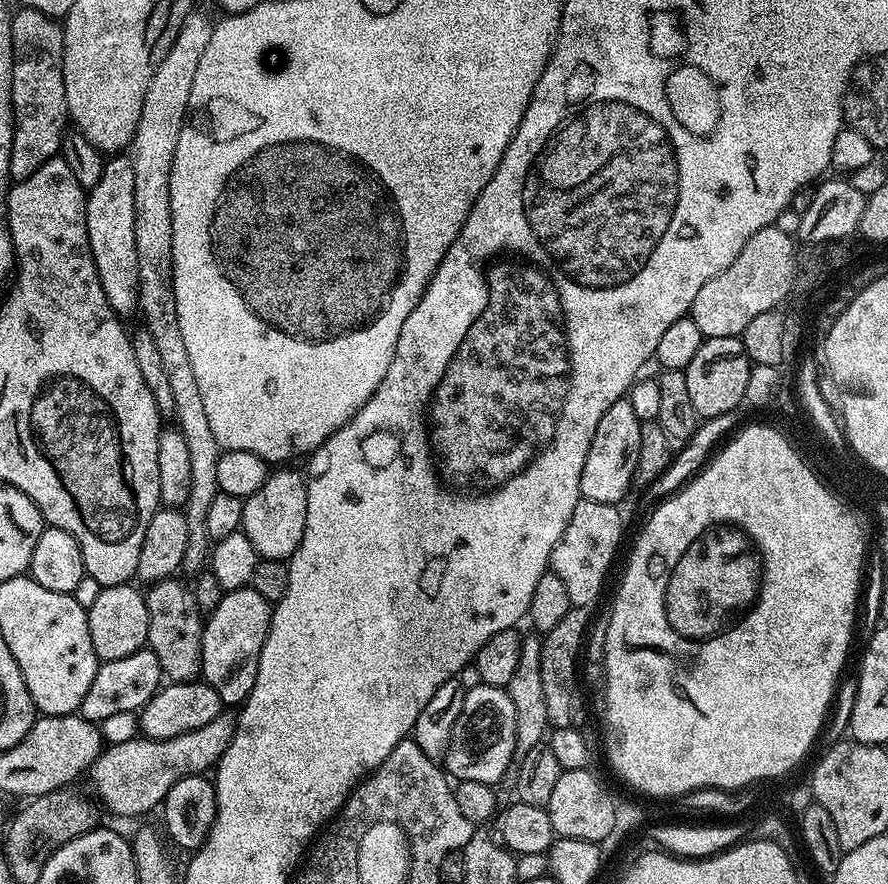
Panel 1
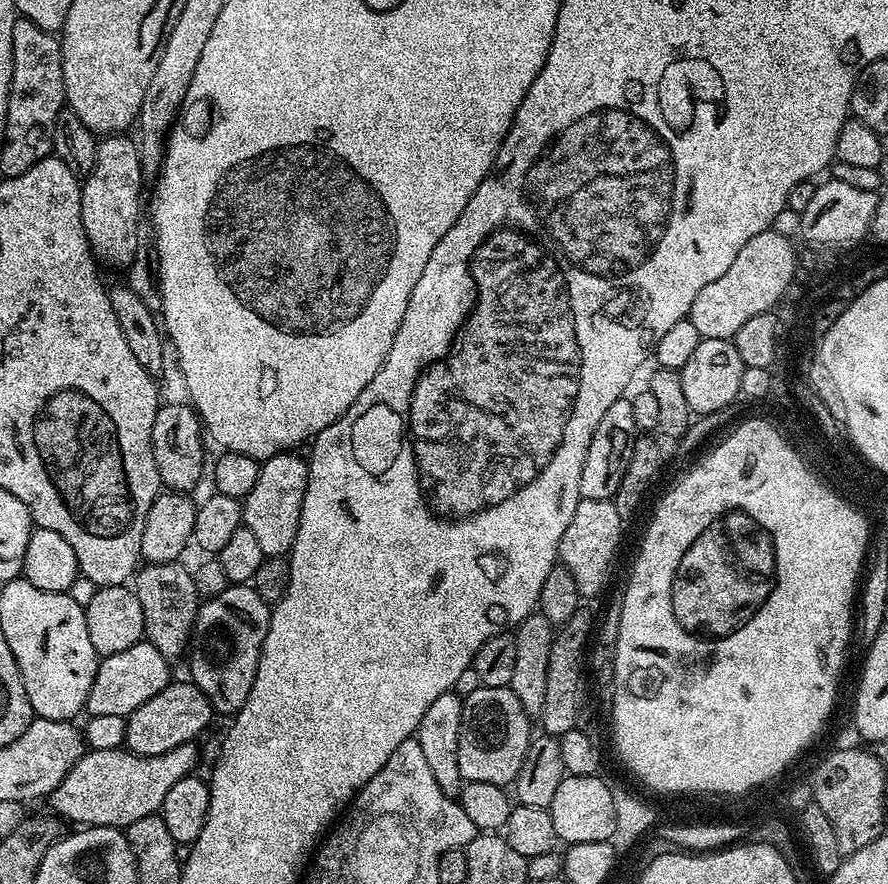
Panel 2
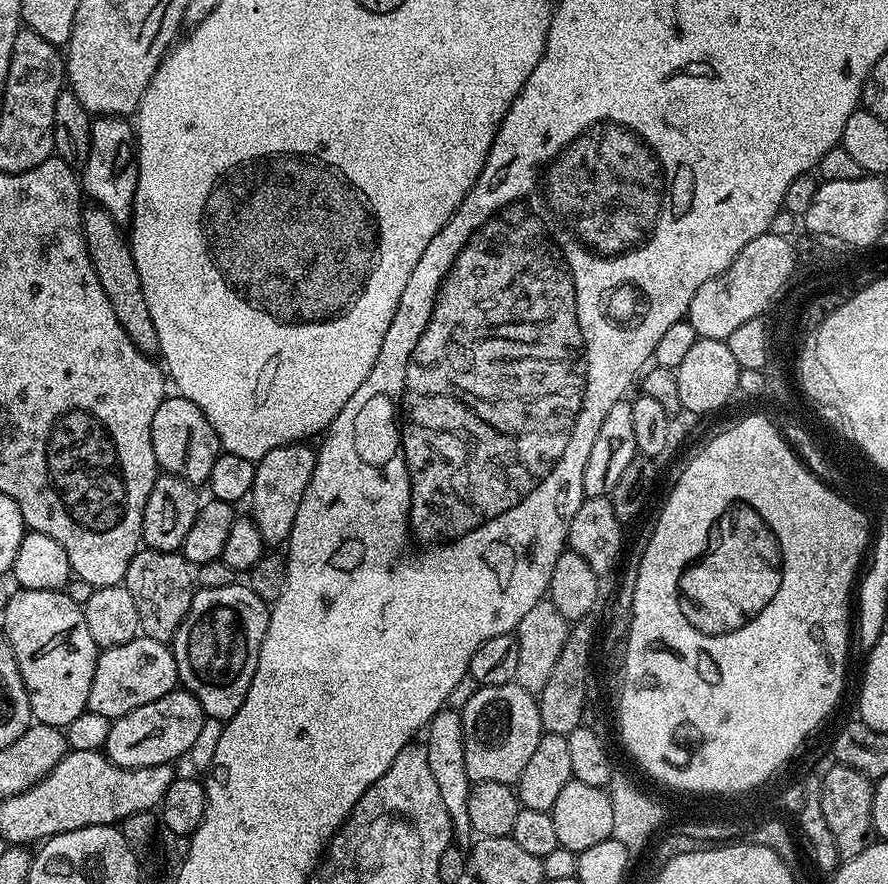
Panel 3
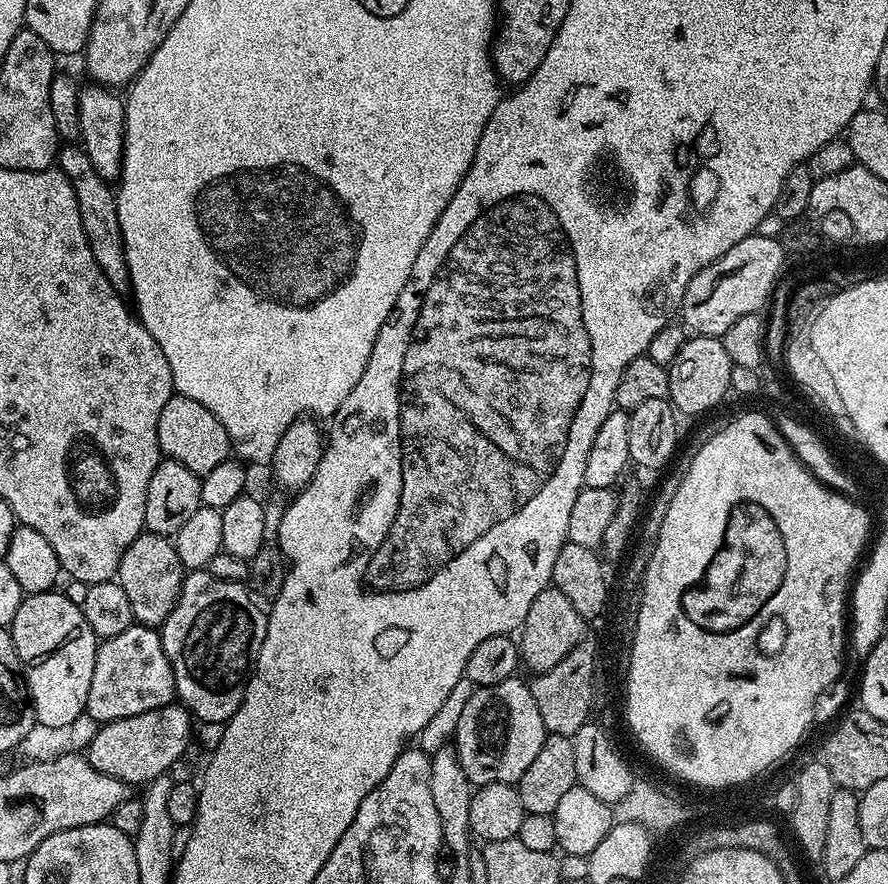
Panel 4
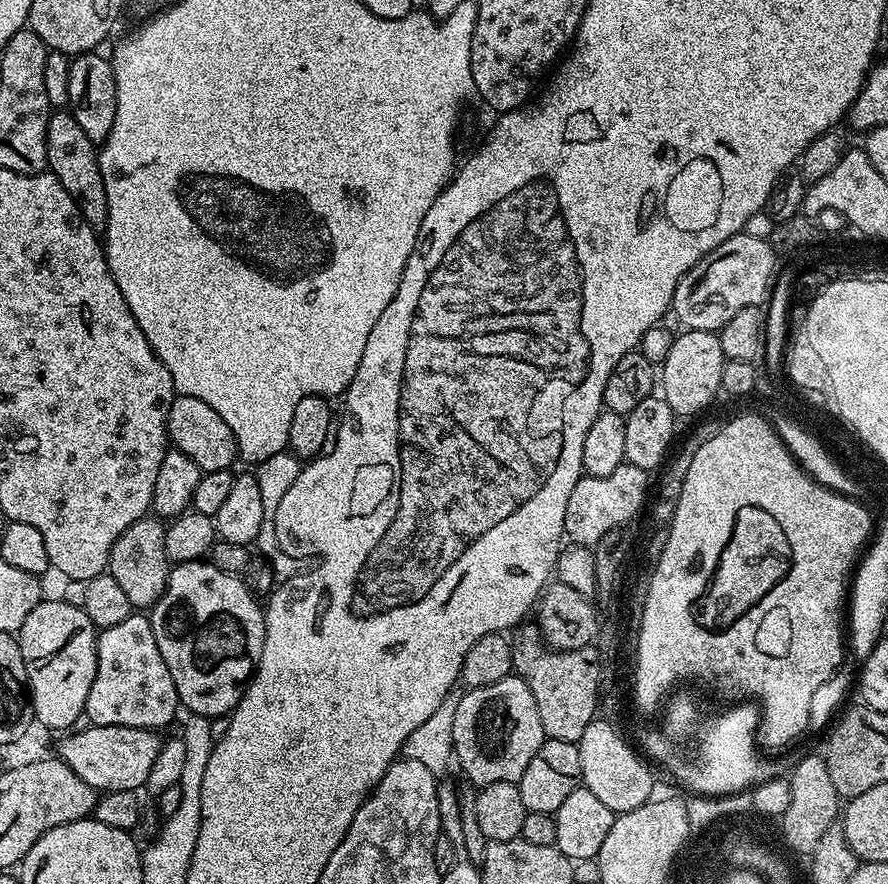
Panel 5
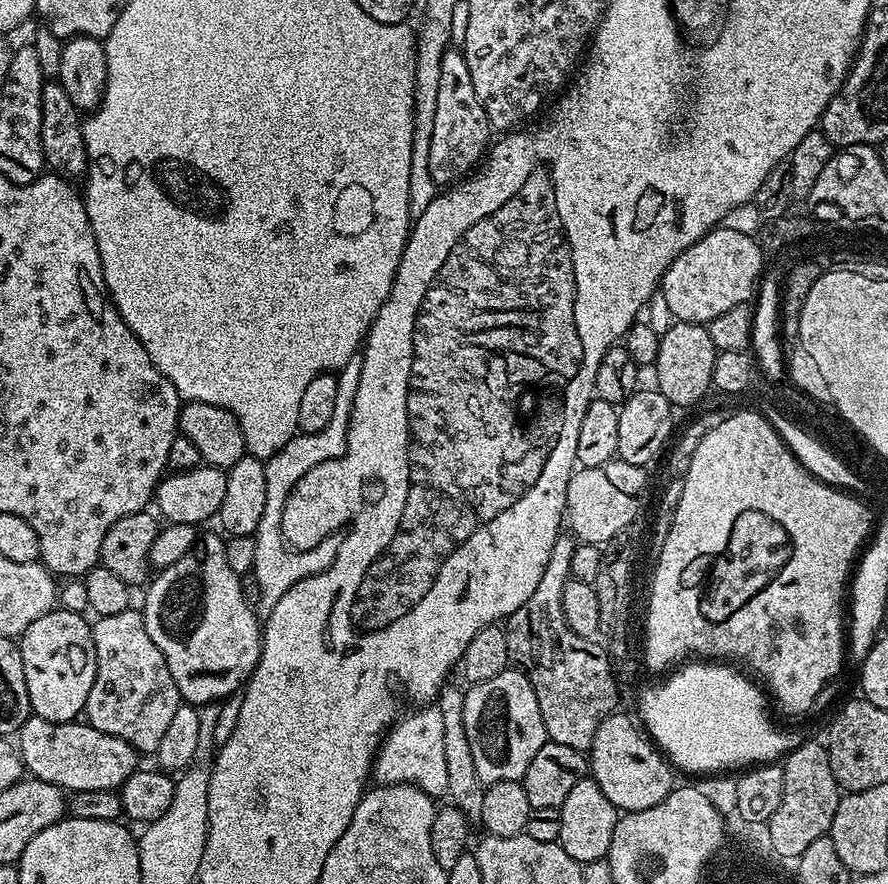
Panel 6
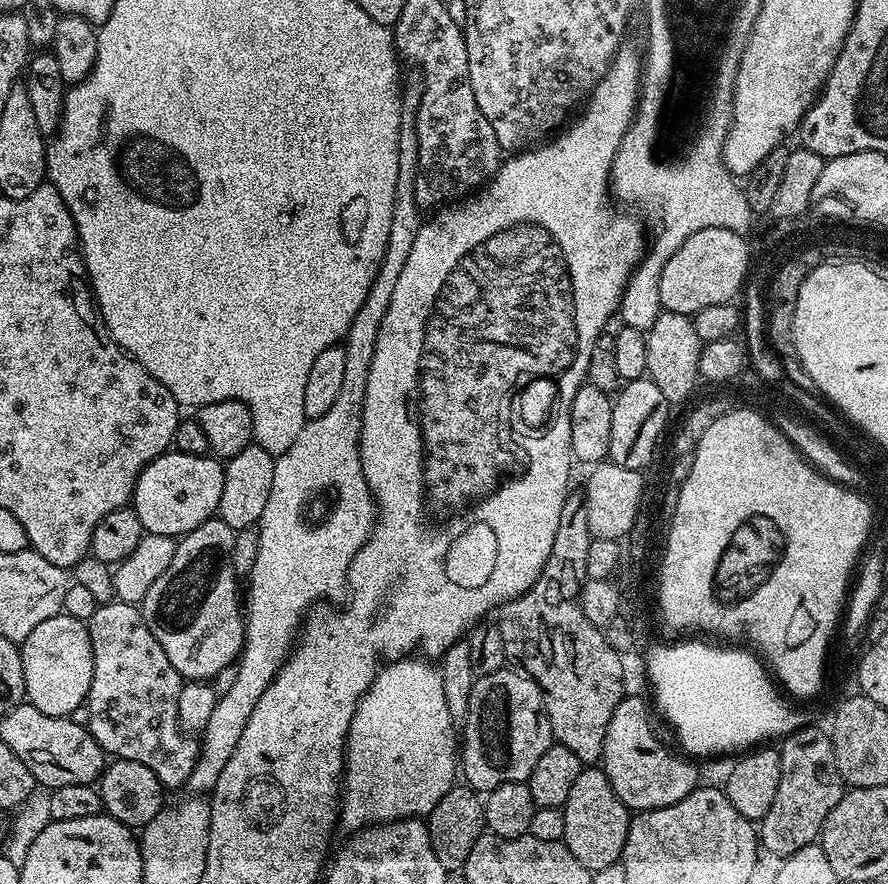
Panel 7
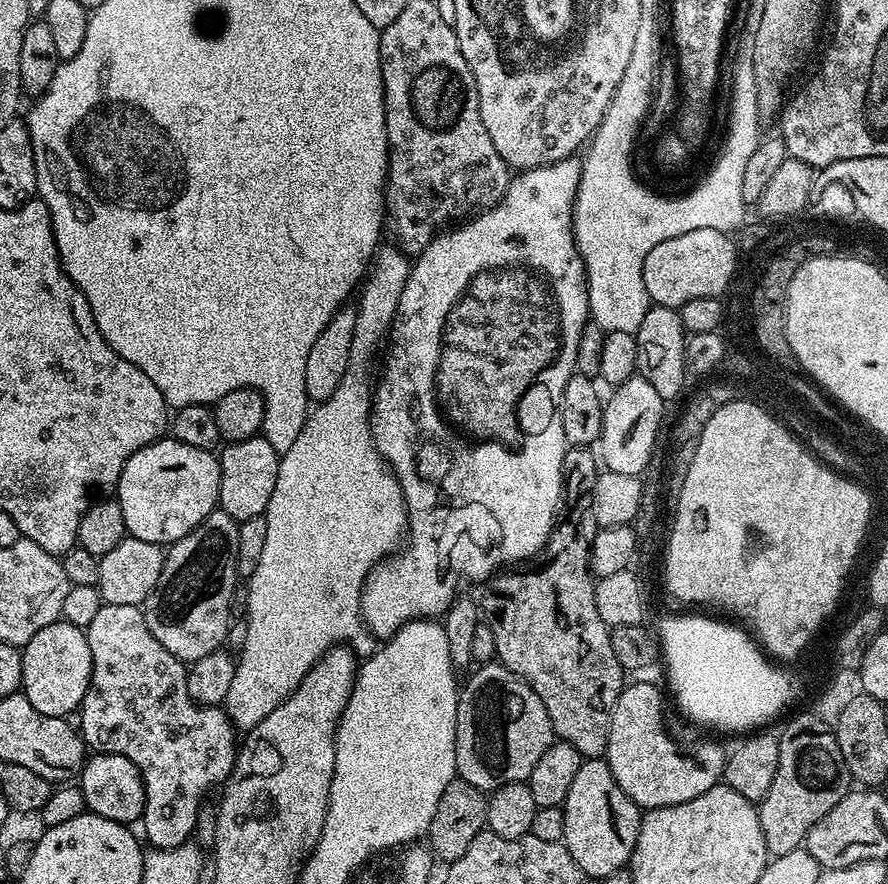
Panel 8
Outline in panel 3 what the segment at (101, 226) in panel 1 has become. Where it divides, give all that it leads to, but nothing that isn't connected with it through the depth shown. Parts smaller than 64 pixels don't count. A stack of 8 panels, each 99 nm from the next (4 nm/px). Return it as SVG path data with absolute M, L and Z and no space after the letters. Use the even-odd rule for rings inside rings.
M96 116L90 130L90 154L82 166L82 192L110 218L127 225L132 219L134 196L138 190L136 138L133 125L122 116ZM84 172L84 176L83 176Z

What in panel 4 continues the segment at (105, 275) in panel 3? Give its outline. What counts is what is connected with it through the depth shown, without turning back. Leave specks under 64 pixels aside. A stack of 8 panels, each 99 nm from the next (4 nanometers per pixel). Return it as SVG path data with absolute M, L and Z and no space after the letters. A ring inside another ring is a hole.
M64 146L58 152L58 167L61 174L70 182L74 190L74 198L78 198L78 214L82 214L82 230L86 230L86 242L90 246L90 254L94 254L94 262L98 262L98 270L106 274L106 282L114 286L114 290L124 294L129 291L128 267L124 257L122 230L118 226L118 206L113 185L104 180L98 170L90 163L83 147Z

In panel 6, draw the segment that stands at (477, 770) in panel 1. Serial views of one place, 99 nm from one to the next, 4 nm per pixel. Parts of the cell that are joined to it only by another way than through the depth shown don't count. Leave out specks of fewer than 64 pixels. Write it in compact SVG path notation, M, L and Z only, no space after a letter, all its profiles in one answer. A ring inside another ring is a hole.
M519 670L471 685L464 694L464 725L466 738L470 738L470 754L474 754L474 770L478 770L478 778L485 786L503 780L523 781L526 766L549 741L534 686Z

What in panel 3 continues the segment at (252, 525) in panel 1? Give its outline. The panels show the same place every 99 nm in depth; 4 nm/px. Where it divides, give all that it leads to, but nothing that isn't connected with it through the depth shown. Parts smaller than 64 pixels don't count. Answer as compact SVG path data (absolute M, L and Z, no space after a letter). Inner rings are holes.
M304 442L278 446L270 450L270 454L255 461L254 486L250 493L250 519L258 526L265 545L283 545L292 532L294 518L298 518L298 506L302 506L302 494L306 494L306 486L310 486L316 465L316 452L308 449L308 446Z

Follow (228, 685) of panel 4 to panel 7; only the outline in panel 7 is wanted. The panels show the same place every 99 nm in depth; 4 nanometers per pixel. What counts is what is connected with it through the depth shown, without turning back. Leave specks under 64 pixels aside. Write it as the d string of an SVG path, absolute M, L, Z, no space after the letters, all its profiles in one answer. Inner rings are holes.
M213 518L179 537L170 567L144 595L146 626L185 681L211 681L220 670L237 663L244 648L242 596L236 593L238 577L232 565L236 534L237 529Z

